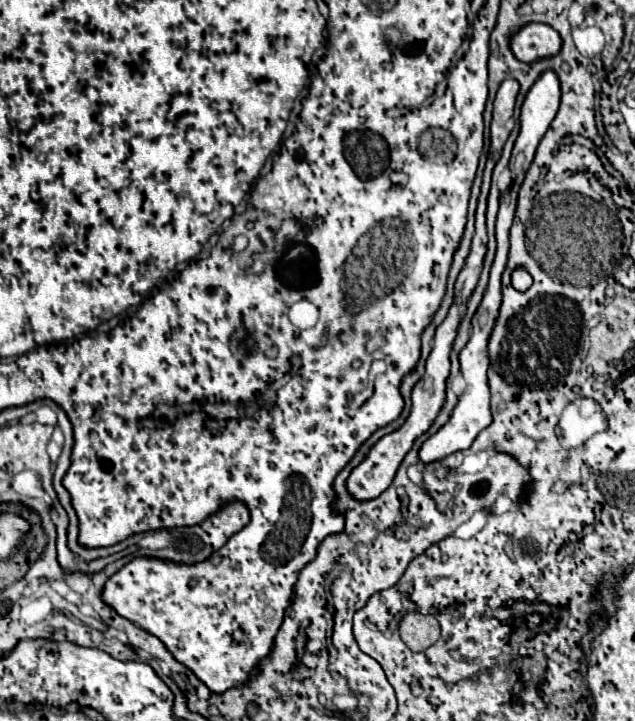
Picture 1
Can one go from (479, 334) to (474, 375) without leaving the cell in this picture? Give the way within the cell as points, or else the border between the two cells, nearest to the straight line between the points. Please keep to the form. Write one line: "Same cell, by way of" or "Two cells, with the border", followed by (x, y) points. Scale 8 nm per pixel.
Same cell, by way of (476, 355)

